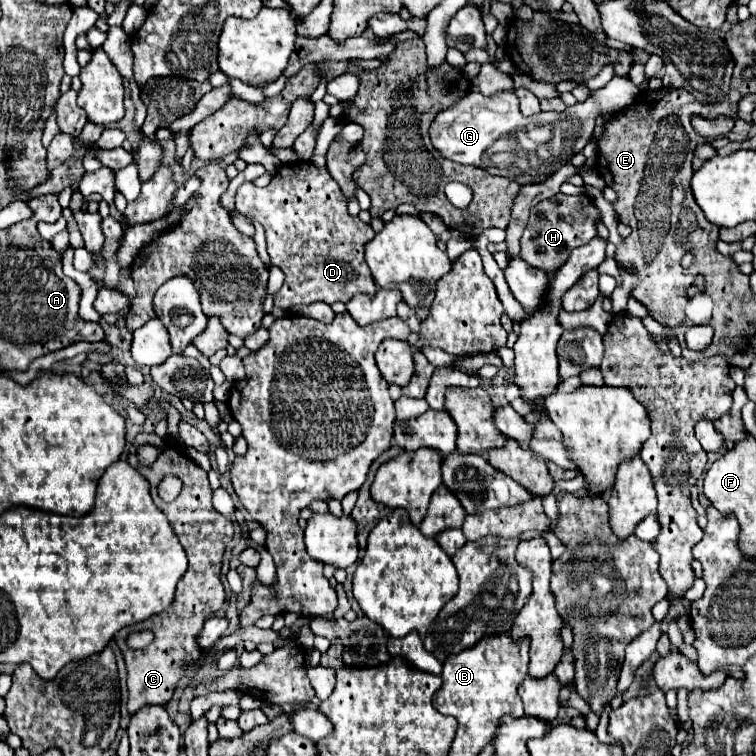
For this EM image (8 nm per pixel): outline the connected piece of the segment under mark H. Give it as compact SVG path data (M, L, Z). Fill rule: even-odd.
M557 193L531 209L527 227L521 237L521 257L531 265L547 273L557 271L575 247L587 245L589 239L597 237L597 221L601 213L589 195L563 195Z

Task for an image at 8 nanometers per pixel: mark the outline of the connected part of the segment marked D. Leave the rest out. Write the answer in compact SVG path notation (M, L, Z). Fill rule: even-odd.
M311 161L287 163L273 175L267 187L243 183L235 195L235 205L239 213L255 217L265 227L271 263L285 273L285 283L275 295L277 307L287 311L295 305L309 305L313 301L325 301L329 305L335 301L347 303L357 293L373 295L377 291L375 279L371 279L371 271L363 259L363 245L375 237L375 231L369 223L349 215L347 199L343 199L343 191L329 175L327 167L315 167Z

